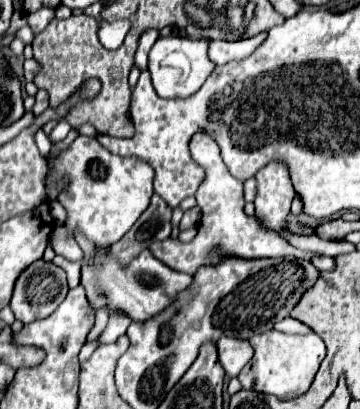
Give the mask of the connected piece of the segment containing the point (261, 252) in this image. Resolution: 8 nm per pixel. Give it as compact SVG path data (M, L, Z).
M197 132L197 134L193 136L193 140L191 140L191 156L193 156L193 160L195 160L199 166L203 166L203 170L205 170L205 180L203 180L203 184L199 186L197 194L195 194L195 198L197 198L197 202L199 202L199 208L201 208L201 212L203 212L203 214L201 214L201 222L199 222L199 232L197 232L197 236L195 236L189 244L181 244L179 240L165 240L165 242L155 242L155 244L151 244L151 246L149 246L149 250L151 250L151 254L153 254L155 258L159 258L163 264L167 264L169 268L173 268L173 270L177 270L177 272L195 274L195 270L197 270L201 264L207 264L207 256L209 256L209 252L211 252L215 246L219 246L219 252L221 252L221 254L241 256L241 258L277 258L277 256L297 256L297 258L307 258L307 260L313 260L315 256L319 256L319 254L315 254L315 252L303 252L303 250L293 248L293 246L289 244L289 240L285 240L285 236L283 236L283 234L291 234L291 230L289 230L287 226L283 228L283 232L269 232L269 228L265 228L265 224L261 224L261 220L257 220L257 216L247 216L247 214L245 214L245 210L243 210L243 182L241 182L241 180L237 180L235 176L231 176L231 172L225 168L225 162L221 160L221 150L219 150L217 142L215 142L209 134L205 134L205 132Z

